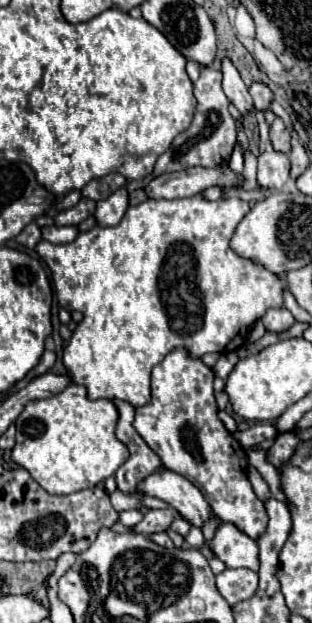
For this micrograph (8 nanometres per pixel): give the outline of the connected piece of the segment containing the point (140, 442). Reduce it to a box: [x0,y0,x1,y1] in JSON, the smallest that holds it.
[113,400,161,494]

